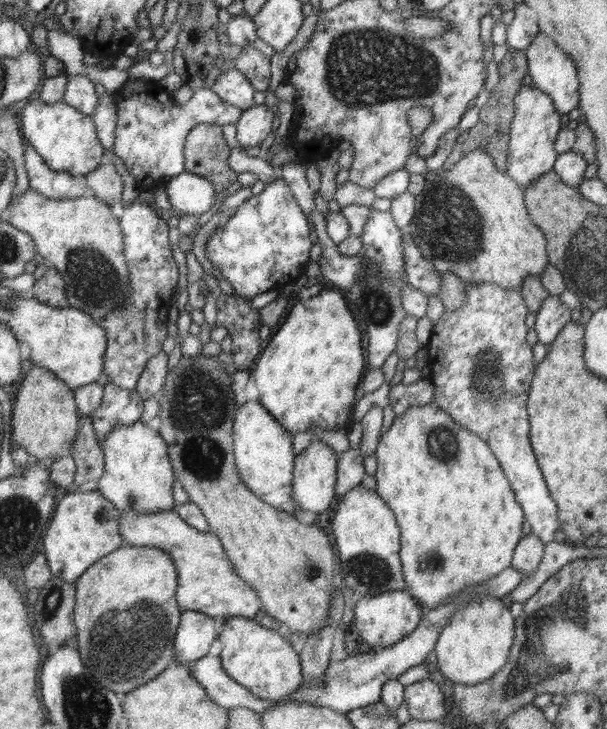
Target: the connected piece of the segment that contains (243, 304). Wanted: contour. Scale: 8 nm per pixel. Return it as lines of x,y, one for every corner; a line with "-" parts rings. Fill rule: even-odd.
221,294
217,297
217,326
224,326
232,338
234,366
241,371
254,366
263,347
259,337
260,310
252,307
248,298

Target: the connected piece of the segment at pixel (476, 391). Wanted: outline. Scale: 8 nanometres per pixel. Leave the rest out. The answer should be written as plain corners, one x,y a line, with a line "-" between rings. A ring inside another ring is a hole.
467,283
466,300
456,310
445,308
436,324
433,324
429,343
426,345
427,363
430,364
429,379
434,387
432,403
468,432
476,434
500,461
515,499
523,508
525,521
545,547
554,542
559,528
558,509
550,496
544,476
540,471
530,440
530,422
527,412
527,398
535,373
533,348
526,341
529,329
524,321
529,310
520,291
504,290
492,283

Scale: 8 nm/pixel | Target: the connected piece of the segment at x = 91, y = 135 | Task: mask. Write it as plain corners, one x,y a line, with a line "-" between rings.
32,99
22,109
20,129
24,141
34,148
50,170
68,172
82,178
105,160
104,148
97,137
92,117
78,112
64,100
46,104
43,100

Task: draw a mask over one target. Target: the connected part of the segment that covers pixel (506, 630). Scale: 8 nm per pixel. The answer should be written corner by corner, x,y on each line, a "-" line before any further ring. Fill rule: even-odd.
488,595
476,597
462,603
450,618
449,623
442,627
435,644
438,663
436,666
448,680
453,683
476,685
491,679
506,663
514,642
515,618
511,610
504,606
499,598

